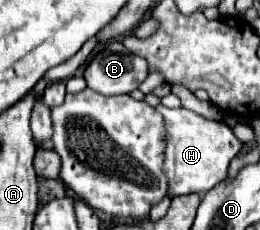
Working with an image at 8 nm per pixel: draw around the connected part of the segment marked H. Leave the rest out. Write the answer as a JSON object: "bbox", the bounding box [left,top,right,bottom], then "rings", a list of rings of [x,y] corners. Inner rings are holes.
{"bbox":[155,106,243,196],"rings":[[[157,106],[155,110],[161,112],[163,124],[165,124],[165,160],[163,160],[163,174],[169,182],[169,194],[181,196],[181,194],[205,194],[215,186],[215,182],[221,182],[227,178],[229,162],[239,154],[243,148],[243,142],[235,138],[231,128],[223,122],[207,120],[187,108],[167,108]]]}

